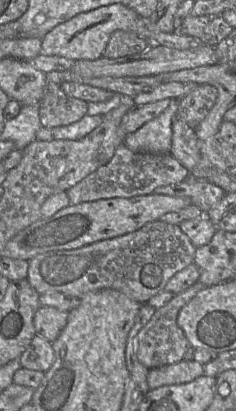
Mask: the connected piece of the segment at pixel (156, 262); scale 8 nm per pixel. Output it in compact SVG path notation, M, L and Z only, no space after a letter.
M156 220L122 236L101 240L76 249L48 251L36 255L29 260L26 279L39 294L60 292L81 299L90 292L114 289L143 304L162 292L174 274L194 262L195 251L196 247L178 225Z

